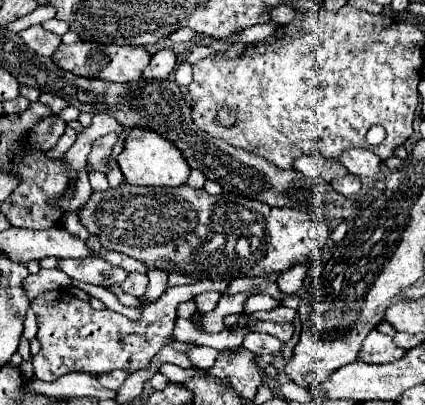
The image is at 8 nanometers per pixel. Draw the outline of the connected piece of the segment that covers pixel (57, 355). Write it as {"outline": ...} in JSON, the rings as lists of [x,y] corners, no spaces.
{"outline":[[[202,280],[202,282],[196,282],[194,286],[168,288],[156,302],[146,304],[142,308],[140,320],[130,320],[124,314],[118,314],[108,308],[94,310],[88,302],[76,298],[68,290],[42,292],[30,304],[34,314],[38,316],[36,338],[42,344],[42,350],[32,358],[34,372],[38,379],[46,382],[54,382],[56,378],[68,372],[104,374],[116,368],[126,368],[130,372],[136,372],[148,366],[150,358],[156,352],[160,352],[164,346],[176,344],[176,340],[172,340],[172,330],[176,322],[176,306],[208,290],[224,294],[228,286],[224,282]]]}

